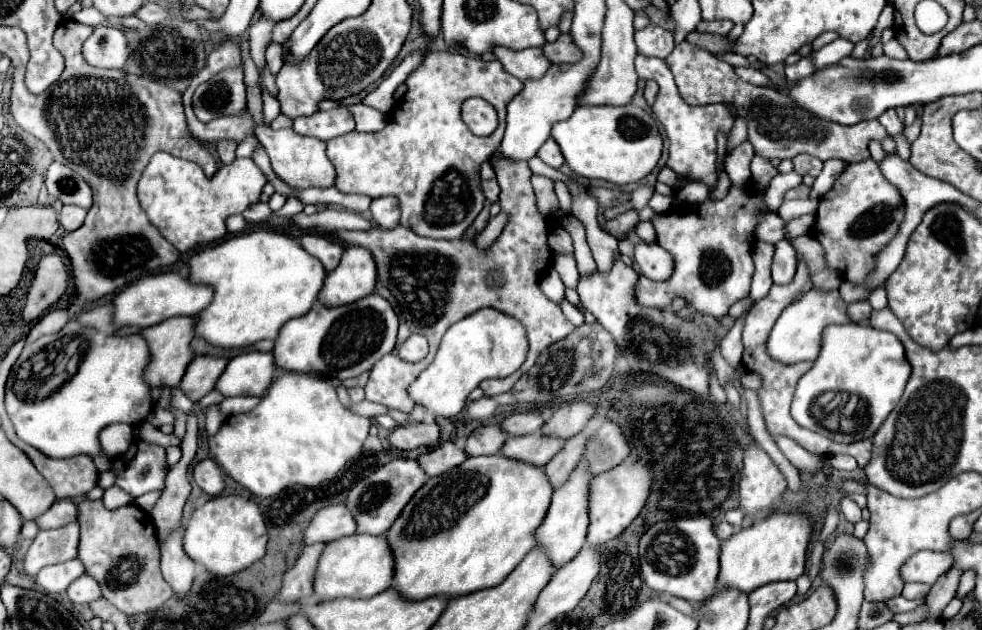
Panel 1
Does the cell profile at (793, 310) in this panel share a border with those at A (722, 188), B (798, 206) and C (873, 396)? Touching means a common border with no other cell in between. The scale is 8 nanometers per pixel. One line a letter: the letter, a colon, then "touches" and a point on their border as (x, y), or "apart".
A: apart
B: apart
C: touches (823, 332)

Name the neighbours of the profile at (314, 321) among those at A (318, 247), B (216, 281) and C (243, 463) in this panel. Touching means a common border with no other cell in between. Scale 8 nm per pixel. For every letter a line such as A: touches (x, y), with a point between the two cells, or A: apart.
A: apart
B: touches (294, 318)
C: touches (311, 374)

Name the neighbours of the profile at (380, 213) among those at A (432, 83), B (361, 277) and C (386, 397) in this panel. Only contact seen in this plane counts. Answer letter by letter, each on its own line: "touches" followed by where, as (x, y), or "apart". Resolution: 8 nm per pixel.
A: touches (395, 199)
B: apart
C: touches (386, 228)

